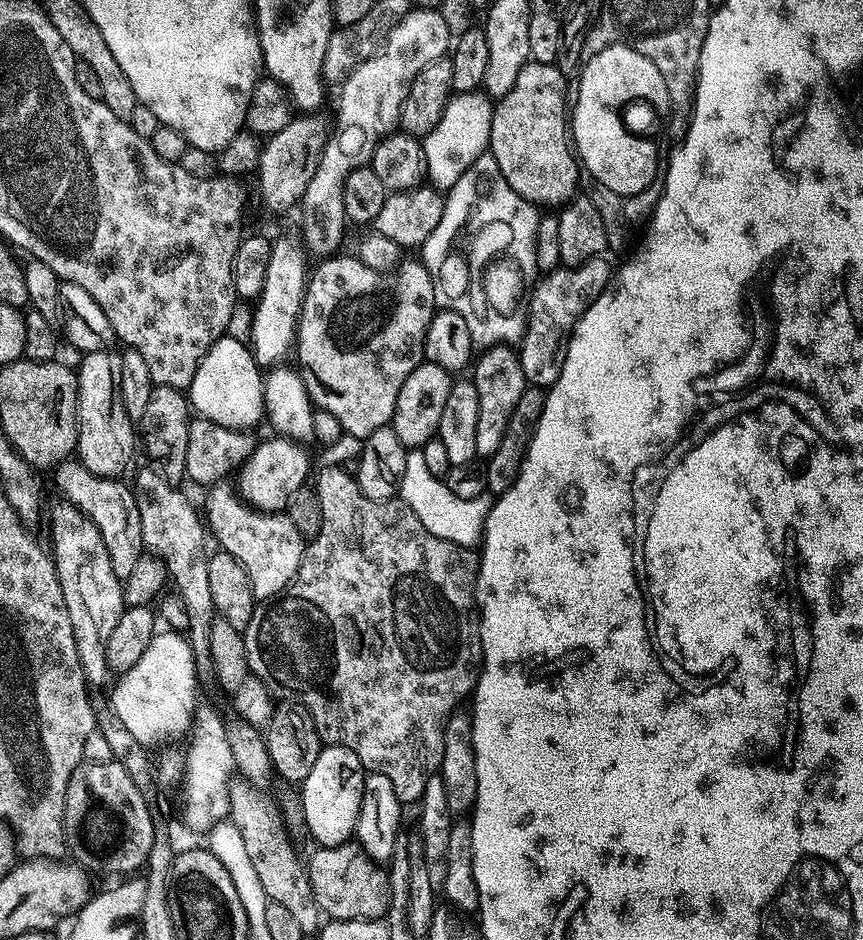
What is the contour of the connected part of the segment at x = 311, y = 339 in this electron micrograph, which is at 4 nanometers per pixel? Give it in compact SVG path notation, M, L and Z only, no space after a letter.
M344 255L323 259L316 273L307 277L294 354L300 359L305 390L313 405L334 414L349 437L363 438L391 421L402 382L424 360L424 339L438 308L438 292L425 265L404 262L397 271L385 274L370 270L355 255Z

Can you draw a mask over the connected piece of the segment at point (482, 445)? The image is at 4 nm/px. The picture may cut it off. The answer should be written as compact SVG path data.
M504 342L493 344L493 348L486 349L481 356L479 353L474 364L474 369L476 368L474 383L478 390L476 455L480 458L490 457L494 454L494 450L498 450L498 445L502 442L502 434L506 434L510 414L514 414L514 406L518 406L518 398L522 398L526 387L517 349L507 348Z

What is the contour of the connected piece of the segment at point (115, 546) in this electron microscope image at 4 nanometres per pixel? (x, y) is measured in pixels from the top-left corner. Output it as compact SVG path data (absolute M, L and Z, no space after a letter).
M69 458L63 464L57 464L54 469L56 484L64 490L63 495L77 504L81 510L98 526L102 540L110 554L110 564L114 566L114 574L121 582L134 574L134 566L138 558L145 555L146 549L142 538L142 518L138 518L138 502L136 493L128 488L120 478L94 476L79 459Z

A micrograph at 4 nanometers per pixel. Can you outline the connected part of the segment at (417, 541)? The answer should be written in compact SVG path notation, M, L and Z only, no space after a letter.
M324 468L316 476L314 487L318 494L318 503L322 506L322 526L318 530L318 534L311 537L310 543L305 547L304 557L298 566L298 574L296 579L284 589L278 596L273 596L267 602L257 603L254 614L250 618L250 622L243 628L244 645L246 646L246 654L248 655L248 671L251 675L260 677L263 681L271 681L271 676L289 692L289 697L295 698L299 703L304 704L308 708L310 718L314 718L314 726L320 735L321 745L337 744L338 746L346 746L346 750L354 750L354 754L358 754L358 758L362 762L362 766L368 772L377 772L378 774L386 774L386 778L390 778L390 782L394 786L394 794L398 794L401 805L415 805L424 797L426 790L426 782L430 782L432 776L437 775L441 770L442 754L444 753L444 727L448 721L448 717L457 711L459 700L467 701L471 697L475 687L476 680L482 671L484 662L484 651L482 650L482 642L480 641L480 618L478 615L478 605L476 602L476 576L480 573L480 558L467 544L459 544L458 542L450 542L446 538L438 538L434 534L430 534L430 530L426 530L426 526L422 526L422 522L418 522L418 514L414 514L414 510L410 510L410 506L399 498L391 500L375 500L374 498L366 498L362 494L362 490L356 484L356 477L351 471L343 472L340 468Z

